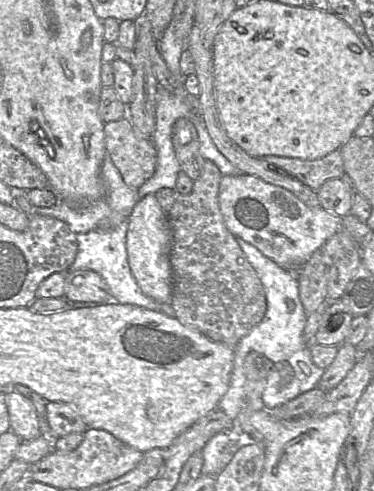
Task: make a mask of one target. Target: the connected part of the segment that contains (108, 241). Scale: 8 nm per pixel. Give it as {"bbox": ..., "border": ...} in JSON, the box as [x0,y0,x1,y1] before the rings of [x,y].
{"bbox":[68,221,175,317],"border":[[[128,221],[111,229],[95,229],[87,233],[77,234],[77,255],[68,270],[92,270],[102,276],[109,287],[112,301],[120,304],[131,304],[148,310],[163,313],[168,317],[175,317],[170,303],[159,303],[144,295],[137,285],[128,263],[126,249],[126,235]]]}

